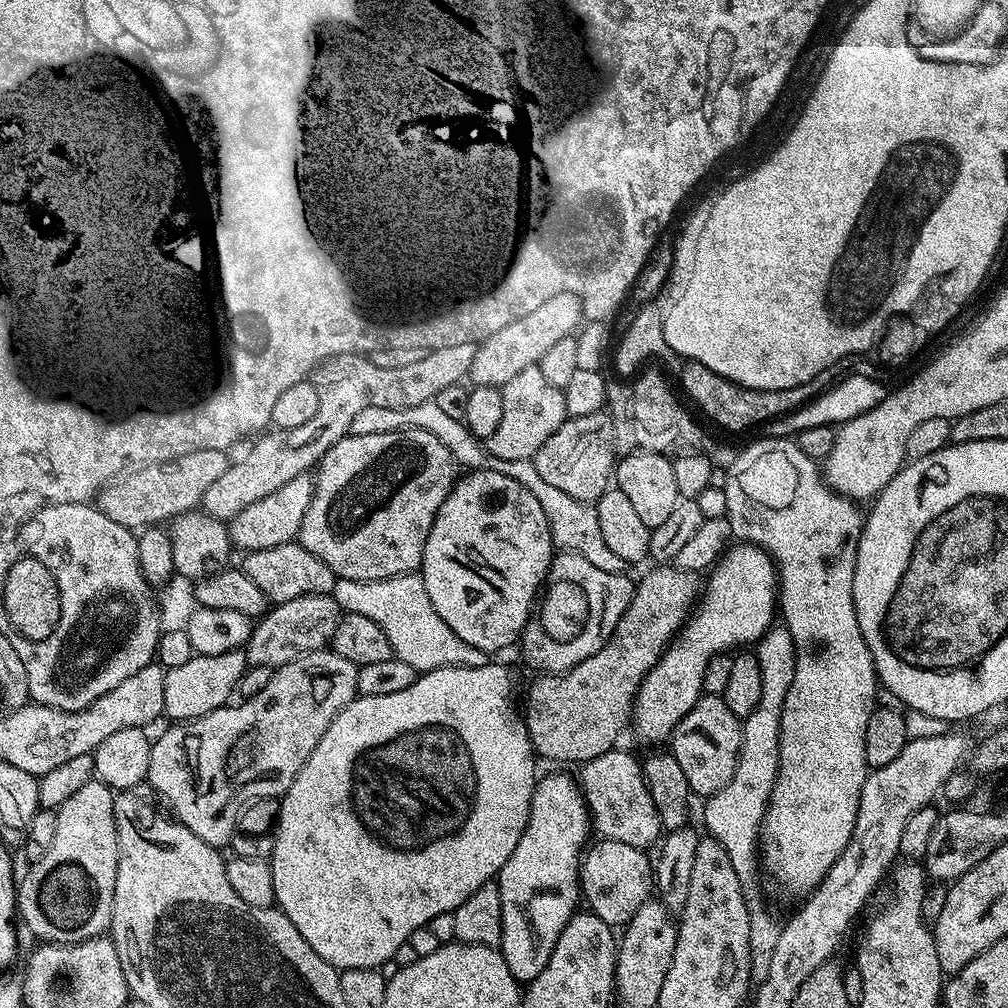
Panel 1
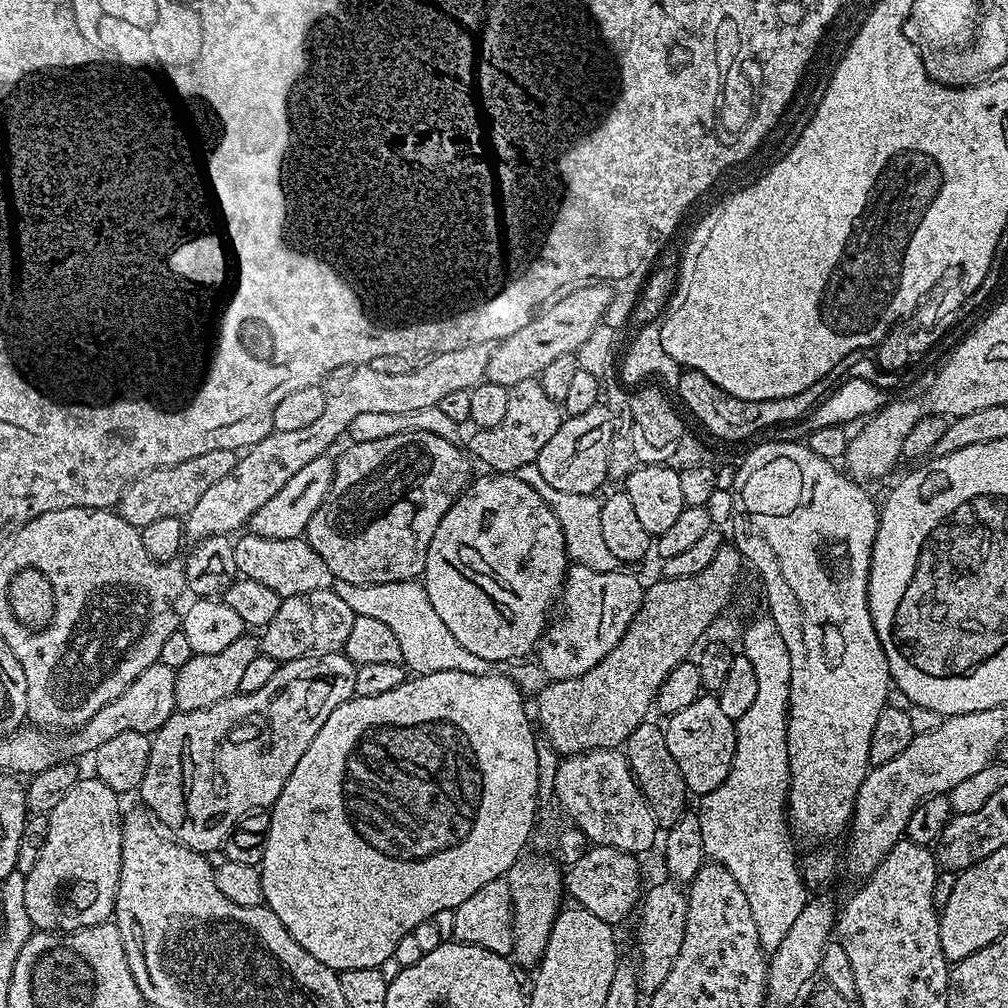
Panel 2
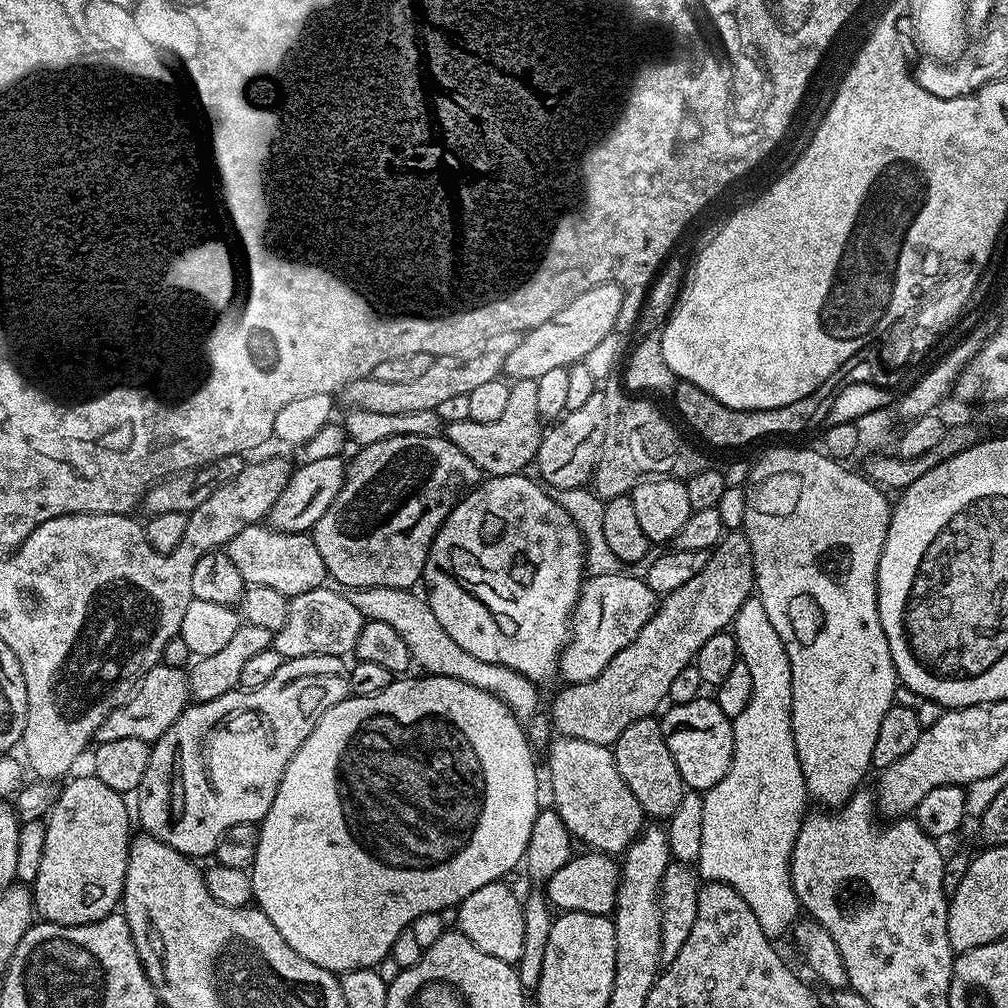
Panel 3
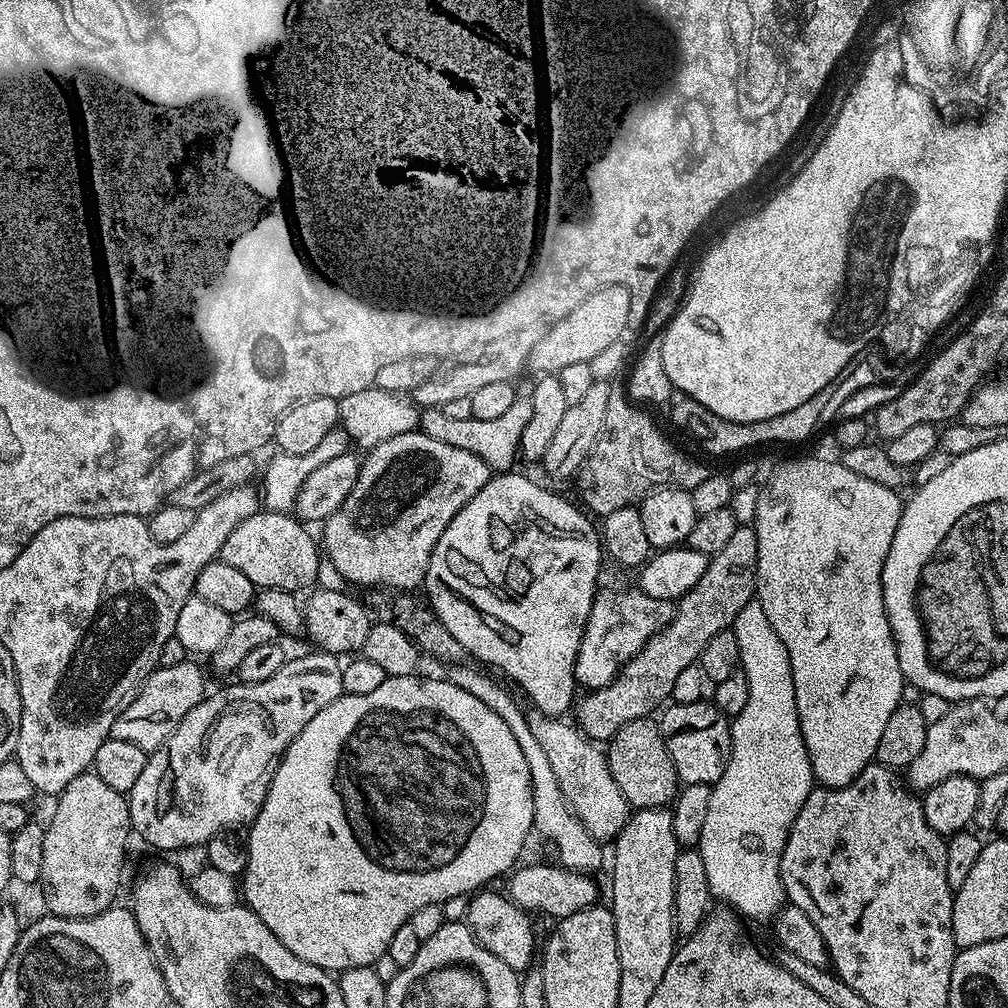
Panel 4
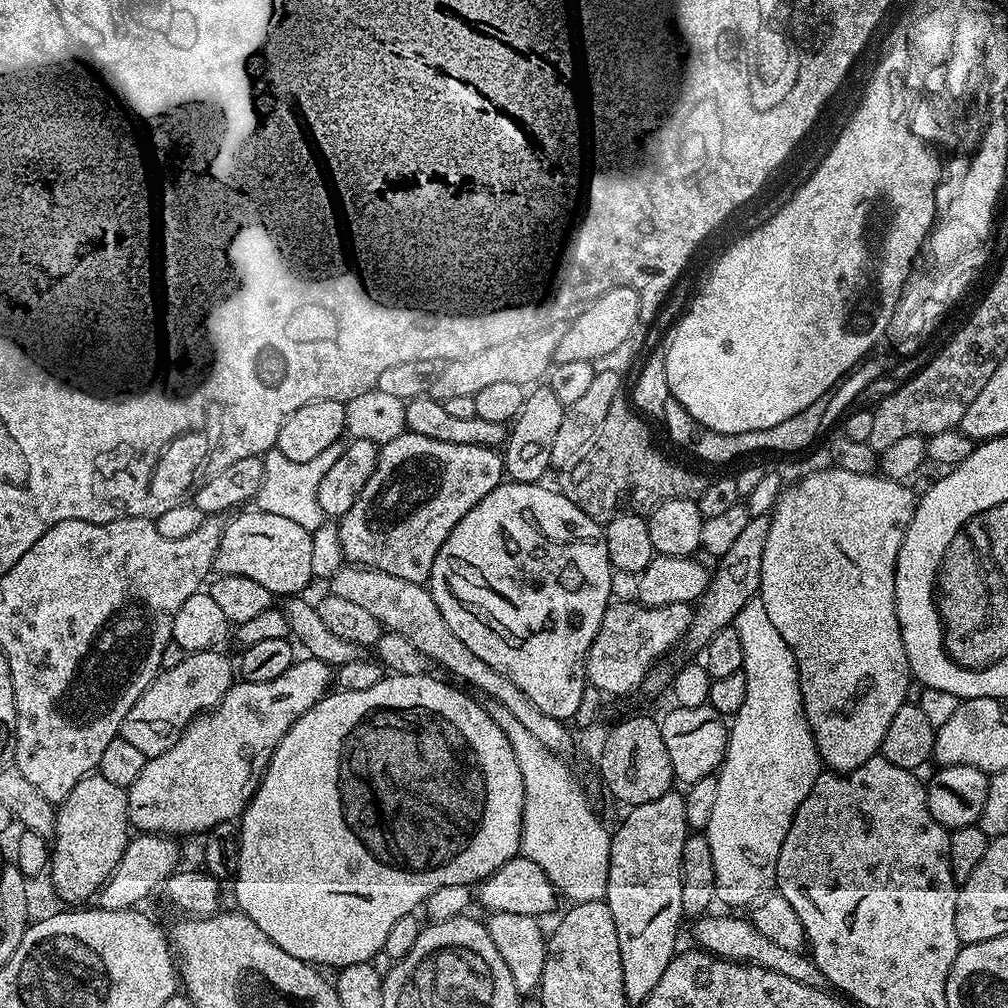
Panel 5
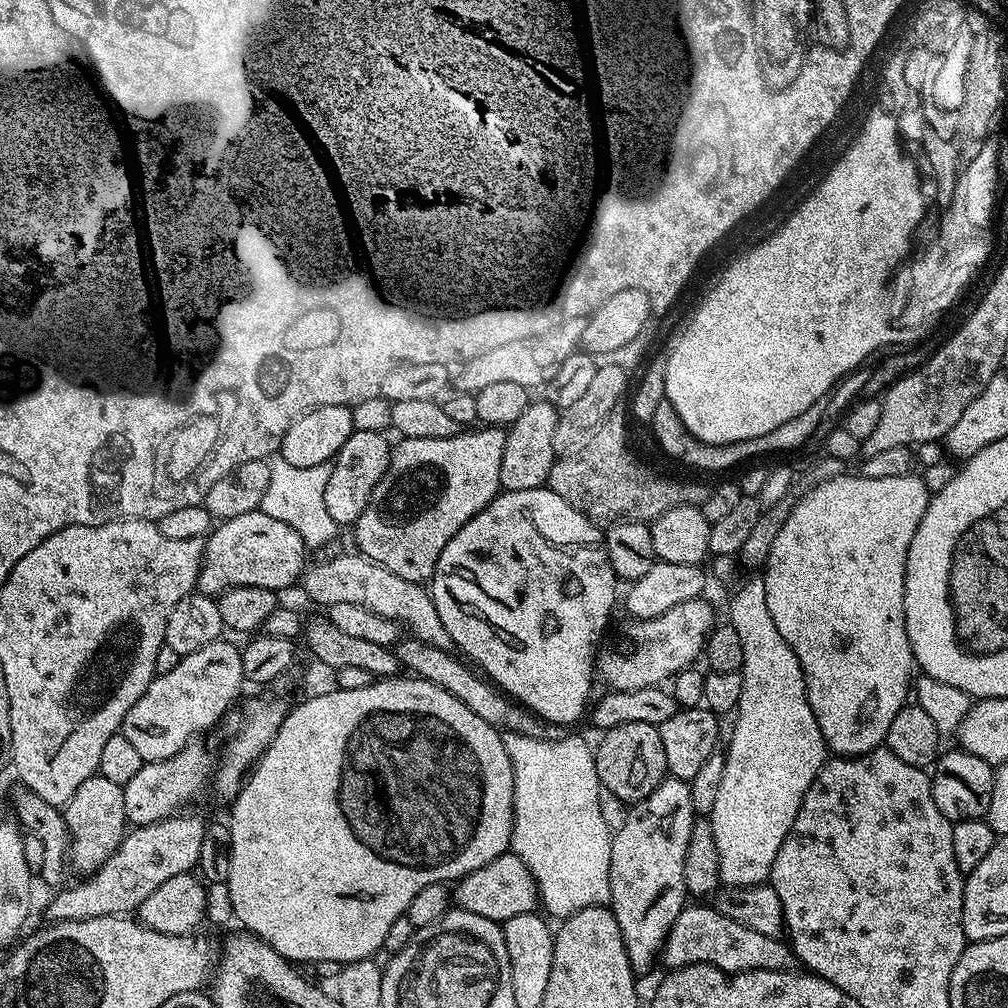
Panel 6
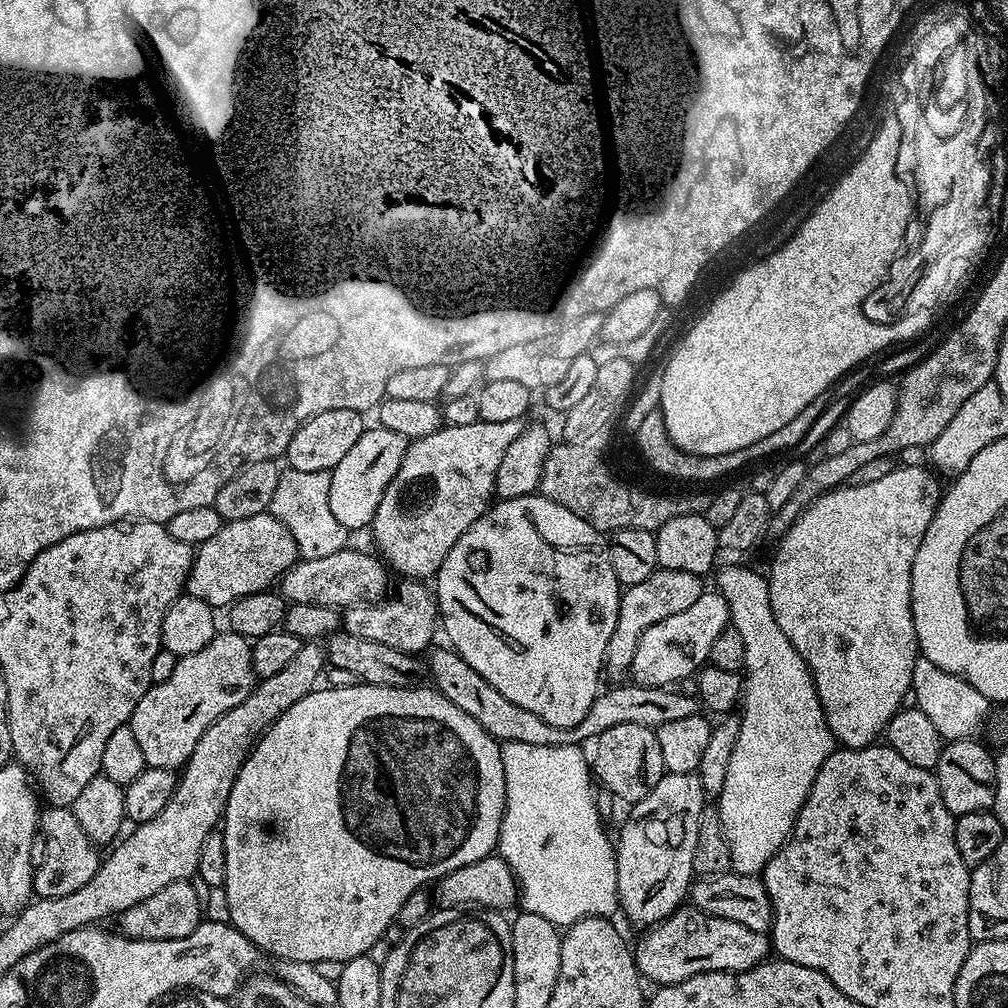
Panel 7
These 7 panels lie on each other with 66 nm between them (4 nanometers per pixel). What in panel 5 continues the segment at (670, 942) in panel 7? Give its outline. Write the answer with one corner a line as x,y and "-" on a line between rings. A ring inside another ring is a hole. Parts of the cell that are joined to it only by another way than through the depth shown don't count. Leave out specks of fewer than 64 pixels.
705,914
695,921
696,924
692,928
692,936
696,939
695,947
711,954
712,956
720,956
723,960
733,960
735,964
753,964
759,968
770,970
774,974
783,974
785,978
791,978
793,982
802,982
802,986
810,986
811,988
827,989
829,987
828,979
822,974
822,970
818,970
818,966
812,961
811,955
799,952
798,950
790,950
775,942
771,938
766,938
766,934
760,933
753,926
751,919
744,918
739,920
739,915
728,914
732,916
712,916
713,914

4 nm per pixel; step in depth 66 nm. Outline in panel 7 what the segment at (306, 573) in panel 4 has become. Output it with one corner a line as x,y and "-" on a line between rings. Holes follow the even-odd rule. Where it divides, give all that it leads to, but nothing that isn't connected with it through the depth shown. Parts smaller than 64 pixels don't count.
268,512
254,514
254,518
229,520
221,523
218,534
214,534
214,538
210,538
210,542
202,542
195,549
186,592
187,595
194,598
205,600
214,610
224,610
227,609
229,604
233,604
235,600
246,594
271,589
280,577
296,563
297,559
295,538
282,521
269,515

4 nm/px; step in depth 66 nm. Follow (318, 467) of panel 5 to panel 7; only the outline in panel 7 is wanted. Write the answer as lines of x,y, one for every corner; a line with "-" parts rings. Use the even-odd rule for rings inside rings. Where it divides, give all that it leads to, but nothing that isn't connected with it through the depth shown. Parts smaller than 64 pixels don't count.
289,468
285,469
271,499
269,515
286,525
295,538
297,553
306,560
340,552
349,541
349,531
337,522
330,511
331,477
332,473
326,471
296,472

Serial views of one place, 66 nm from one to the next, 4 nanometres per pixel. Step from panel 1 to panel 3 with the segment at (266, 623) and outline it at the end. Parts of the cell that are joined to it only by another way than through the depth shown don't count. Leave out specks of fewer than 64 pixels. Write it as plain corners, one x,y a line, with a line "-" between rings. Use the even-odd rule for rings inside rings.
325,586
306,590
306,594
298,594
288,601
288,617
286,626
275,632
272,647
282,654
285,660
302,658
303,656
339,656
341,658
355,653
358,634
362,634
364,616
346,598
343,591
335,587

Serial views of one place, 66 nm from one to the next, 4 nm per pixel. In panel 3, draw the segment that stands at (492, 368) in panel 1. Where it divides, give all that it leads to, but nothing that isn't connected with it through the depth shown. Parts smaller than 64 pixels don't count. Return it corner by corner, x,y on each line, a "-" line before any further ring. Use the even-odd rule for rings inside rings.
599,284
578,294
566,307
542,322
542,326
530,328
520,336
518,346
514,346
514,350
510,350
504,359
503,375
512,382
536,381
550,370
581,363
586,354
590,354
590,350
606,338
606,334
617,331
623,301
624,291
616,284

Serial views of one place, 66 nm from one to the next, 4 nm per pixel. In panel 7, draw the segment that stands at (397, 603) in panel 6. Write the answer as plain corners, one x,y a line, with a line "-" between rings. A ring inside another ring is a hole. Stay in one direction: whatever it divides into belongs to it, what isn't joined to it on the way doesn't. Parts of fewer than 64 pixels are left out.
345,546
340,552
326,557
297,559
280,577
278,591
285,601
293,604
321,604
341,610
361,602
375,602
387,593
384,591
388,588
390,572
375,555
372,556
355,552
352,546

